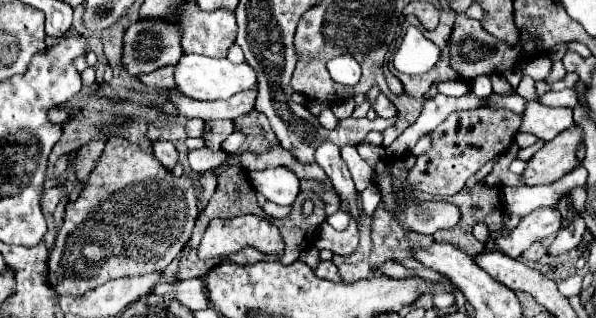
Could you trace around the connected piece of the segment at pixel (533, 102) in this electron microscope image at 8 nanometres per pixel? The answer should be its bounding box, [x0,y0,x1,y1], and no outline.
[517,76,573,142]

